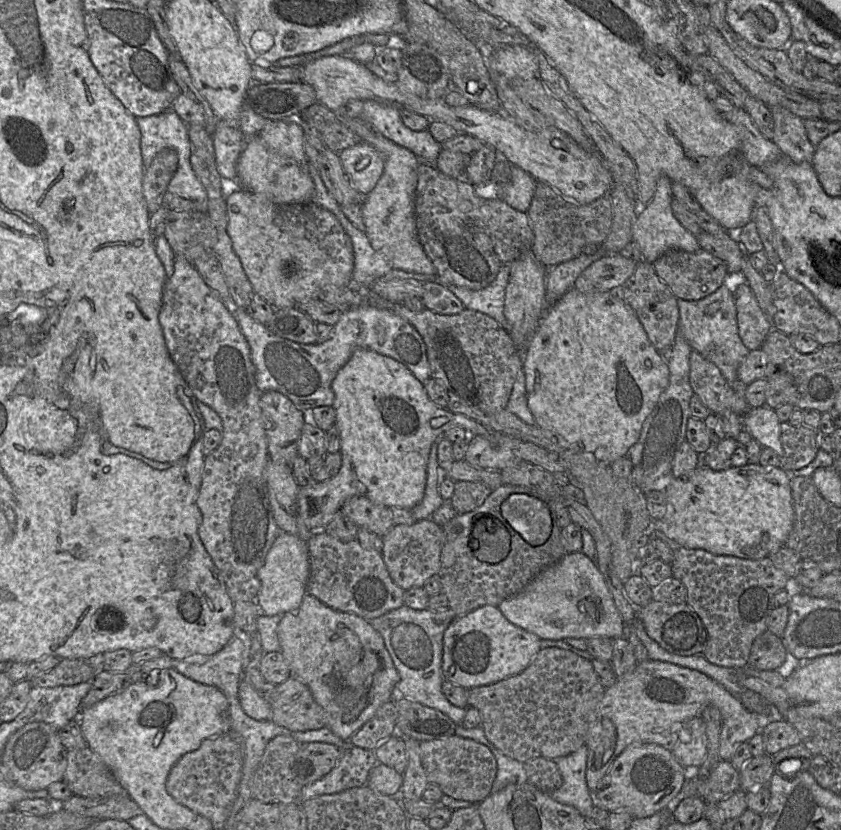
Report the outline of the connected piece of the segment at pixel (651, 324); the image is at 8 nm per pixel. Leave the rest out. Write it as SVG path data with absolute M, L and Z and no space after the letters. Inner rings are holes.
M645 260L637 262L634 273L620 287L610 291L615 293L635 312L648 339L658 352L671 350L675 342L679 322L677 298L670 288L659 278L653 264Z

